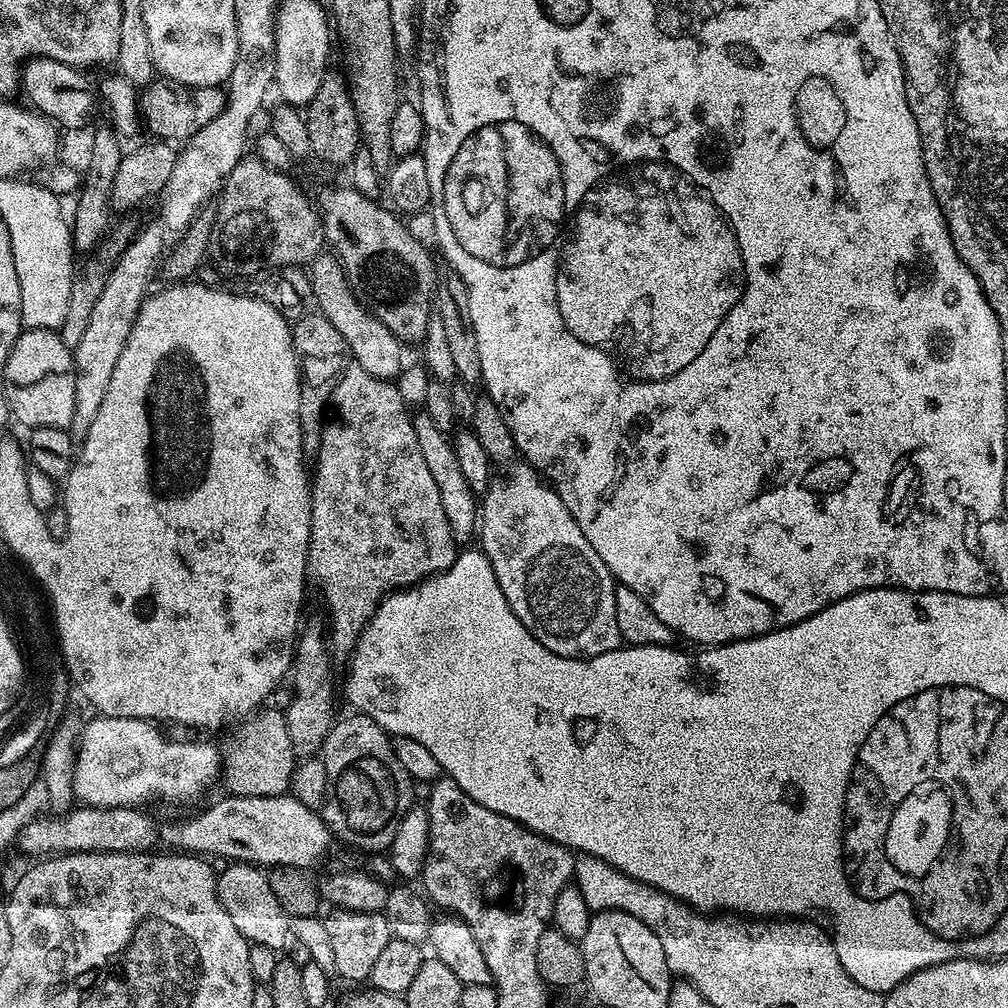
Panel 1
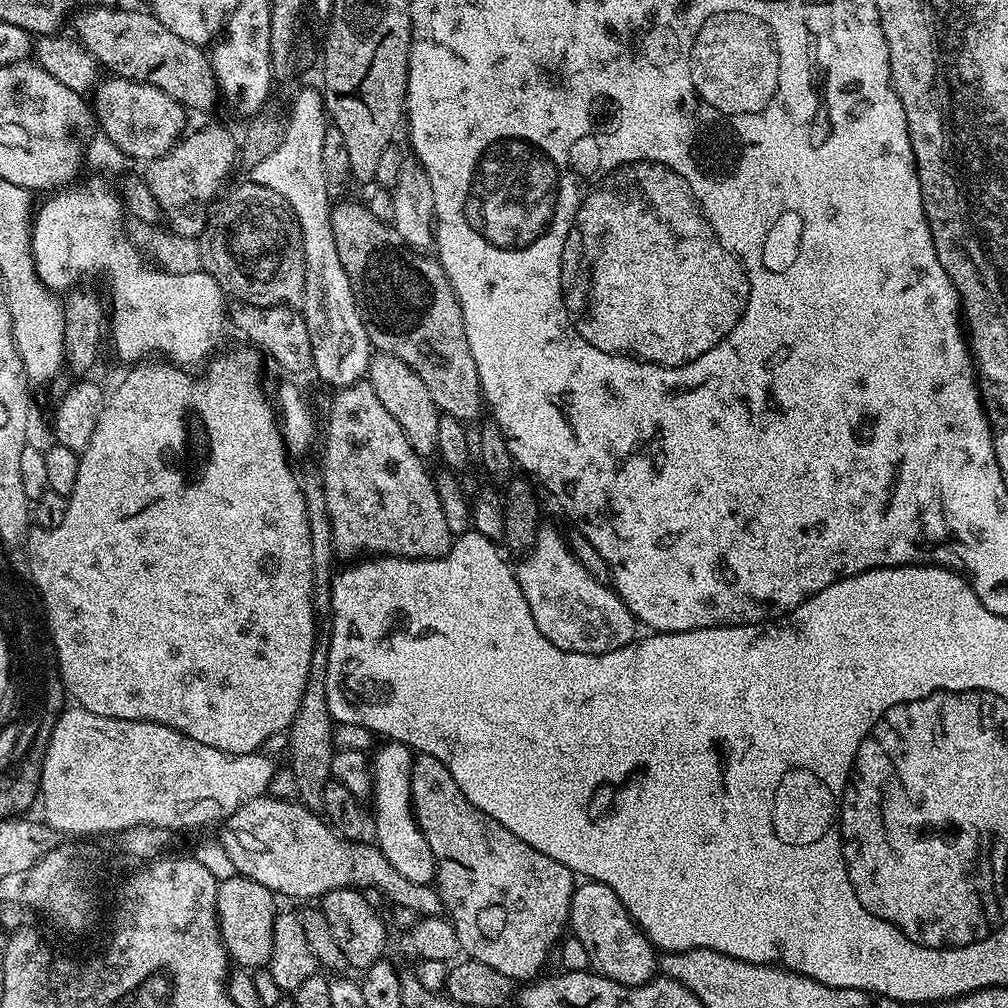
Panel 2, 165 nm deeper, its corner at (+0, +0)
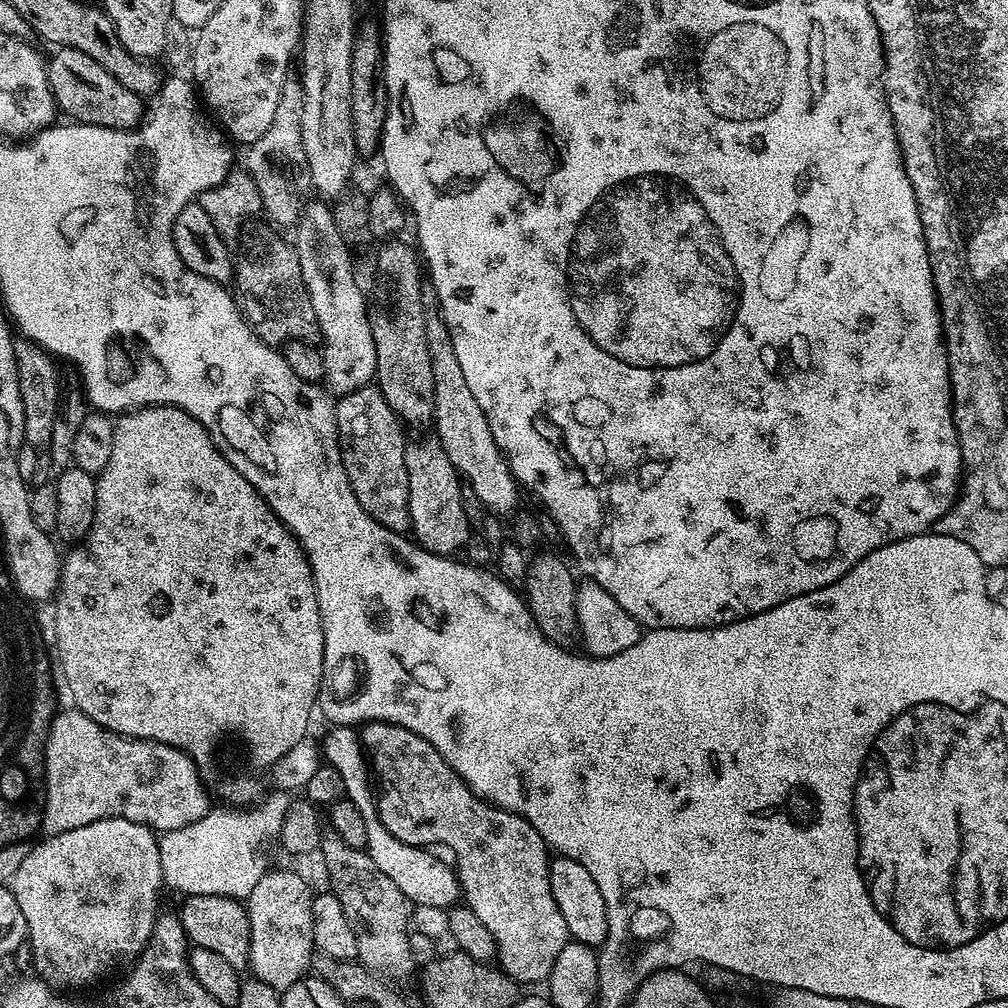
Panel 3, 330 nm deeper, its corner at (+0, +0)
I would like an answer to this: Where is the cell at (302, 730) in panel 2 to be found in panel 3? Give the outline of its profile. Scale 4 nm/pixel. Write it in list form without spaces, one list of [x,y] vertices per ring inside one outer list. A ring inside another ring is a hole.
[[[331,830],[321,831],[318,856],[324,859],[330,891],[338,898],[346,918],[356,927],[356,951],[360,963],[388,982],[400,982],[418,967],[410,950],[410,905],[408,899],[374,866],[363,848],[349,846]]]

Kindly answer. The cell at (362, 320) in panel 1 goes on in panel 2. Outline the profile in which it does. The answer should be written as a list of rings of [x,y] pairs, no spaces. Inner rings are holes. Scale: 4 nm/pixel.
[[[376,352],[372,361],[368,363],[368,375],[366,382],[374,386],[374,394],[378,394],[378,402],[394,414],[394,422],[402,426],[406,438],[412,444],[421,458],[428,458],[428,455],[436,452],[436,443],[438,442],[438,424],[442,415],[435,402],[430,398],[430,390],[426,390],[426,382],[406,366],[398,358],[394,358],[385,352]]]

